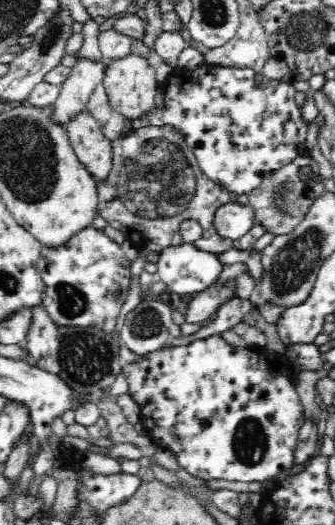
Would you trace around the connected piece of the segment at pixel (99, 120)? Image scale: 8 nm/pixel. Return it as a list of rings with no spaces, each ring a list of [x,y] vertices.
[[[103,81],[98,83],[93,89],[86,110],[68,125],[66,129],[68,141],[79,162],[95,178],[97,187],[108,181],[114,166],[115,141],[122,139],[123,135],[125,135],[123,131],[128,128],[129,120],[113,109]]]

